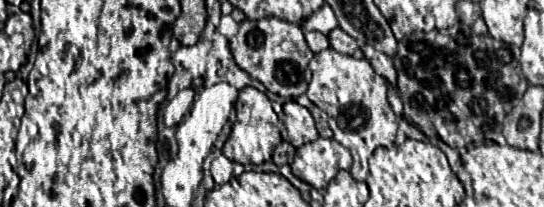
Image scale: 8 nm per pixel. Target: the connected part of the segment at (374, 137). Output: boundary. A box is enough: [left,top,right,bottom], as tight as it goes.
[306,48,398,180]

